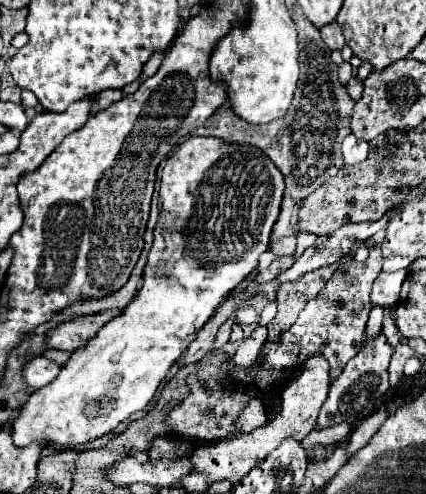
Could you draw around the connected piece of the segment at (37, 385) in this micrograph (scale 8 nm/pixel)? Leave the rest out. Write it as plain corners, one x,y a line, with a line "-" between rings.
35,357
33,361
29,361
29,365
25,365
25,381
31,385
31,389
41,389
49,385
59,371
61,365
57,365
55,361
47,357

